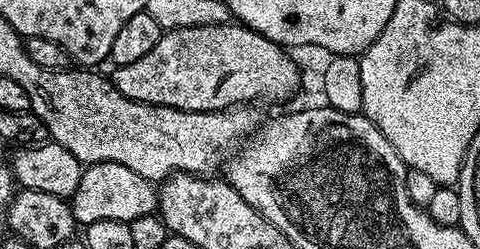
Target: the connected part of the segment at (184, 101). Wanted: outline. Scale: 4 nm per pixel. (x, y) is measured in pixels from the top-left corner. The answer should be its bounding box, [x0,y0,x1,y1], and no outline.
[113,24,301,112]

